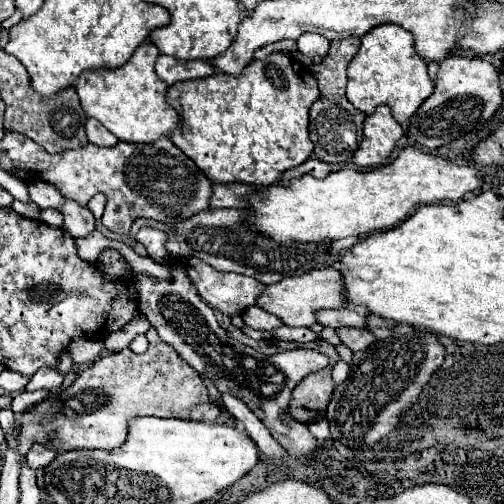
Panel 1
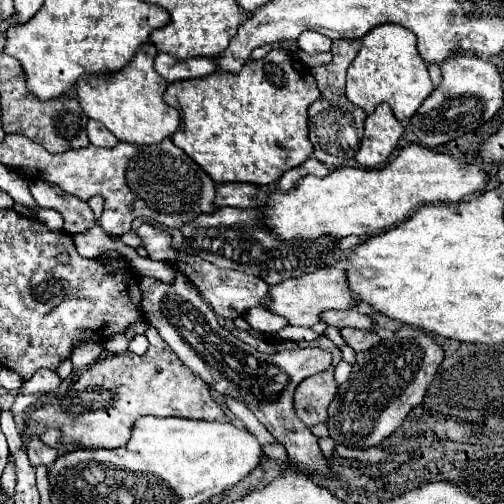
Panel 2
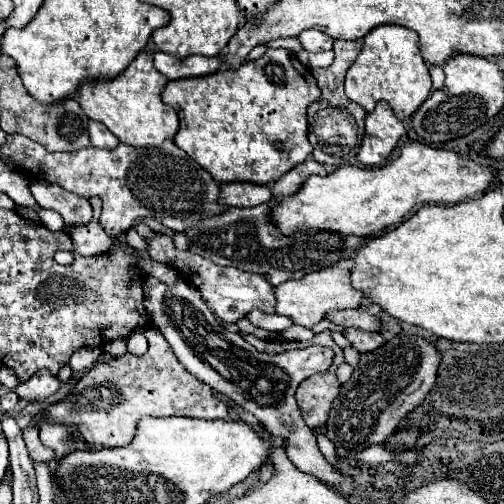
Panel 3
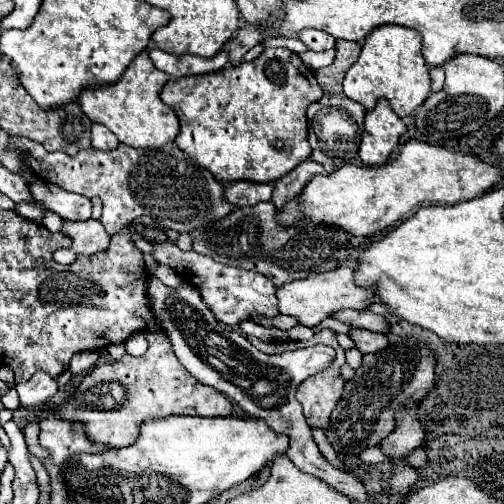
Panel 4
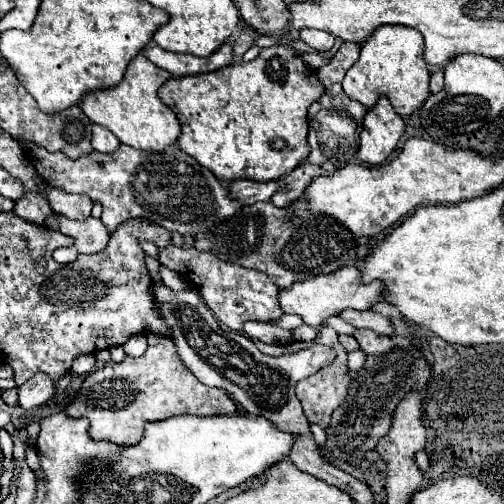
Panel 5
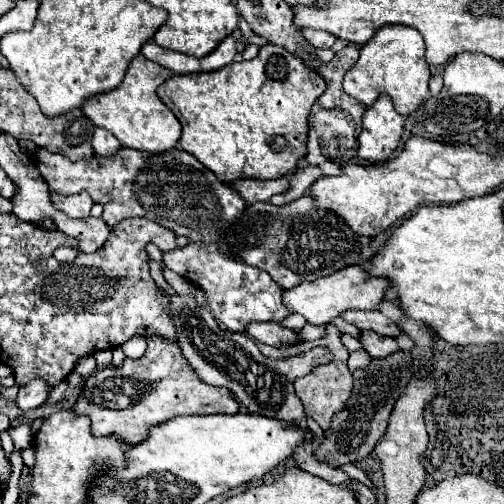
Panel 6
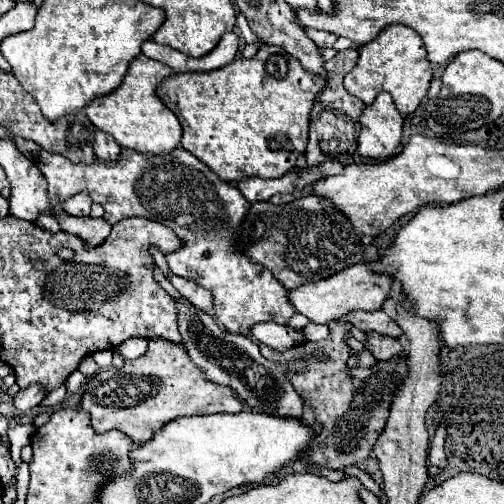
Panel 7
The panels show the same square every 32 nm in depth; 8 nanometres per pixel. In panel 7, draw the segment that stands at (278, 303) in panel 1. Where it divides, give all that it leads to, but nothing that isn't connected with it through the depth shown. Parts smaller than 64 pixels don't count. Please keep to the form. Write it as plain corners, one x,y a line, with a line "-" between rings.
356,264
352,268
344,268
336,272
336,276
328,276
324,280
302,284
296,290
288,290
288,300
296,308
296,312
304,314
314,324
328,324
332,320
342,318
352,310
380,310
382,302
388,298
392,286
392,278
386,274
376,274
364,264

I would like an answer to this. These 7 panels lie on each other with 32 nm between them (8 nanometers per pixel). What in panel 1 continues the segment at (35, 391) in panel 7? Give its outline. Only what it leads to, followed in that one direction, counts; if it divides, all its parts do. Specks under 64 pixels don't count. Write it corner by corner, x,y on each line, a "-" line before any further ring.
40,368
28,382
28,386
24,388
26,392
34,392
34,390
56,390
62,386
64,374
60,374
56,368

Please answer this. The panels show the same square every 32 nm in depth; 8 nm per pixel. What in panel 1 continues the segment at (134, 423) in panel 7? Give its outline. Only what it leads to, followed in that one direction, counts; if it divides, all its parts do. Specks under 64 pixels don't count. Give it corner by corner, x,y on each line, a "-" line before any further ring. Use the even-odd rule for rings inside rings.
156,328
148,330
148,342
150,346
144,354
134,354
130,348
124,348
98,358
92,366
82,370
70,388
60,392
60,398
54,394
24,412
18,426
18,446
6,448
10,484
18,482
20,460
26,458
30,446
36,442
56,452
76,448
112,450
124,444
130,418
156,416
214,422
221,415
220,408
210,400
200,374
188,368
178,352
160,340
-
50,434
54,434
54,440
50,440

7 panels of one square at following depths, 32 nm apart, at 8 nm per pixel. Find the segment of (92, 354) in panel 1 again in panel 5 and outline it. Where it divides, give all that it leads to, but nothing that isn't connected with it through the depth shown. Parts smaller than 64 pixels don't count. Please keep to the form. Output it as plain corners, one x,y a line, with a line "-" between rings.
78,356
76,360
74,360
74,364
72,364
72,368
70,368
70,372
72,374
84,374
84,372
90,372
90,370
94,370
94,364
92,364
92,360
94,360
94,356

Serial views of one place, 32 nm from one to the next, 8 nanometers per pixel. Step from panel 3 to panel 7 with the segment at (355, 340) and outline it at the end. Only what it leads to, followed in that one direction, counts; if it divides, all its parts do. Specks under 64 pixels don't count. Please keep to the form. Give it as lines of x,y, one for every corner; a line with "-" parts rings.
366,332
366,350
372,352
372,356
376,360
388,360
392,356
402,354
402,346
396,338
388,338
376,332

